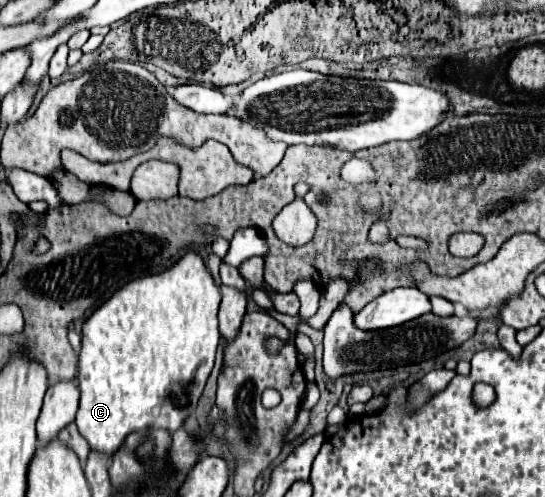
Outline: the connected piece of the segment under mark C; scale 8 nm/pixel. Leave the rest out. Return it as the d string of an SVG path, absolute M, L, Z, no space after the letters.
M189 251L185 253L173 267L169 267L167 271L159 273L159 275L147 275L141 279L135 279L131 283L127 283L123 289L115 291L111 299L107 299L83 325L83 343L81 343L81 351L79 351L79 391L81 391L81 399L79 399L79 411L77 411L77 419L75 425L79 427L79 433L87 439L89 447L97 453L103 453L107 457L113 457L119 447L123 445L123 441L127 439L129 433L135 431L145 431L145 429L165 429L169 433L175 433L177 429L183 427L185 419L189 415L195 413L197 409L197 401L203 393L203 387L207 383L207 377L213 369L215 363L215 353L217 353L217 345L219 345L219 329L217 329L217 309L219 309L219 301L221 301L221 293L219 287L215 285L211 273L207 271L203 259Z

